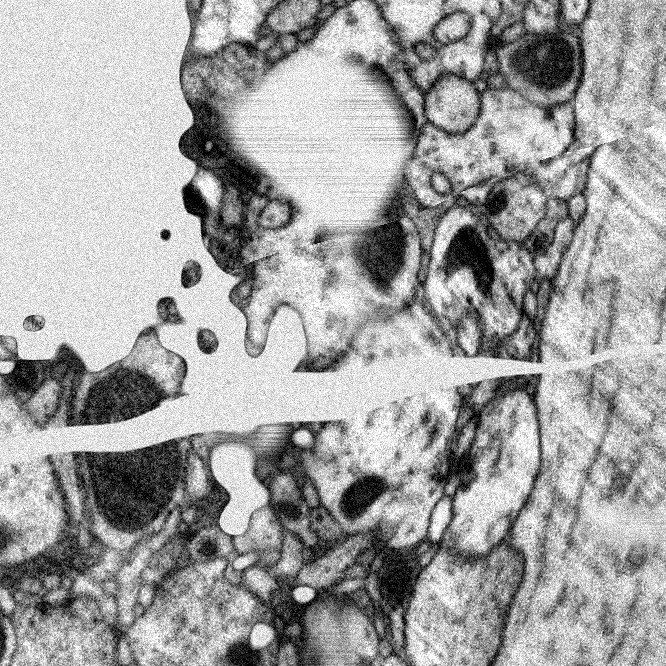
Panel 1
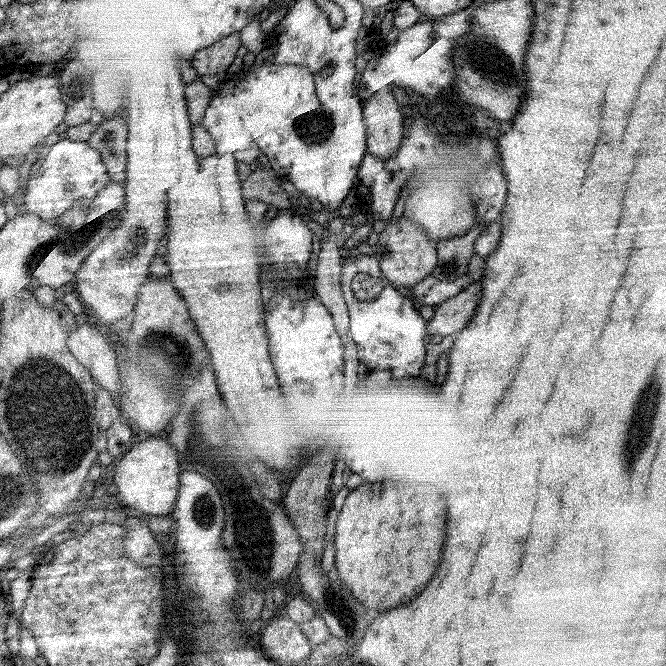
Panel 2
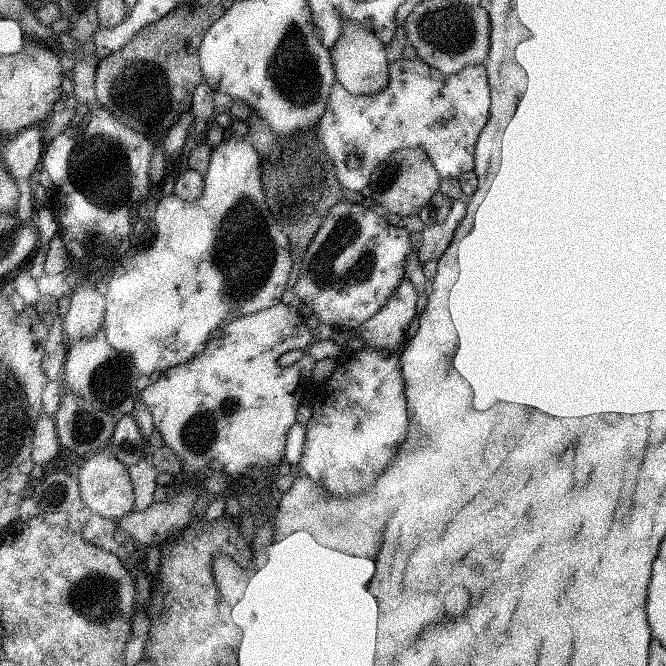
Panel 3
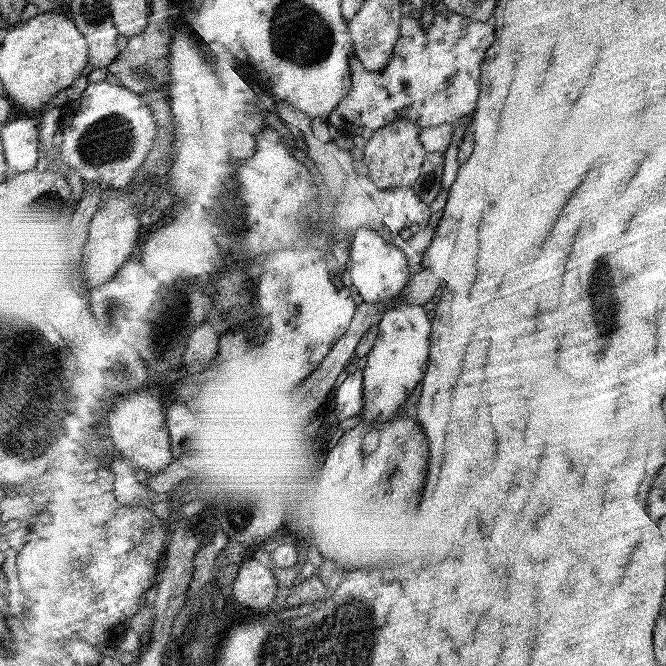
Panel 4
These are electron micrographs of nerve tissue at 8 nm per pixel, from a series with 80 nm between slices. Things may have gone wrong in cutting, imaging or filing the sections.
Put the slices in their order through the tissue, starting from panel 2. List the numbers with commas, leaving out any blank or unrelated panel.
2, 4, 1, 3

